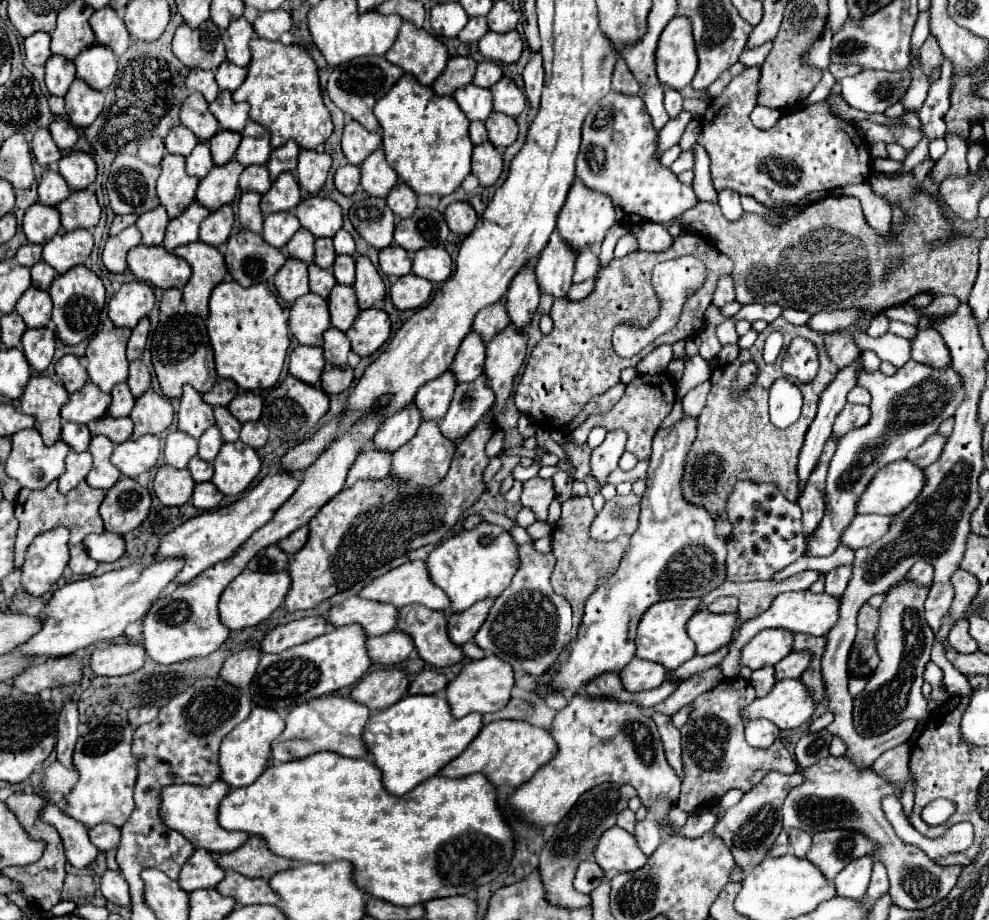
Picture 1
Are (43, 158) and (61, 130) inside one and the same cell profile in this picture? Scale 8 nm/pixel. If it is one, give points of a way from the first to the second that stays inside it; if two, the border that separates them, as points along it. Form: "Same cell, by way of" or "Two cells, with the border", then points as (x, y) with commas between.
Two cells, with the border (48, 128), (50, 130), (50, 133), (52, 134), (52, 139), (54, 140), (54, 143), (56, 143), (56, 145), (64, 153)

